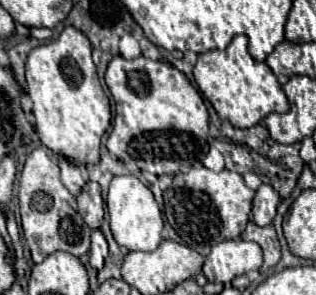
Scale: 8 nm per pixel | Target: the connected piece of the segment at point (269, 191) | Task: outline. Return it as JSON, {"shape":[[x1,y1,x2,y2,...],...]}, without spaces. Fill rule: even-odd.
{"shape":[[262,184,256,190,254,196,254,204,252,204,252,220,258,226,268,226,272,224,274,216,276,216,276,208,280,204,280,196,276,194,276,190,268,184]]}

